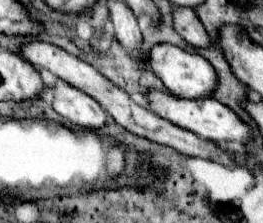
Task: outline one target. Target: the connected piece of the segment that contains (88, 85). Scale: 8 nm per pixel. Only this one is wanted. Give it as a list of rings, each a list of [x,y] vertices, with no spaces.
[[[31,41],[31,43],[25,43],[21,47],[21,55],[25,59],[29,59],[31,65],[35,67],[41,67],[41,69],[47,69],[51,71],[55,77],[71,83],[73,87],[85,91],[87,95],[91,95],[121,127],[125,127],[127,131],[135,133],[135,135],[141,135],[141,137],[147,137],[155,143],[163,143],[163,145],[169,145],[173,149],[177,149],[179,153],[183,155],[193,155],[193,157],[201,157],[201,159],[209,159],[209,161],[215,161],[219,155],[221,155],[221,149],[215,147],[215,143],[211,141],[205,141],[201,137],[197,137],[195,133],[187,133],[187,129],[177,129],[177,125],[171,125],[169,121],[163,121],[161,117],[155,117],[155,113],[151,113],[147,107],[135,103],[123,89],[115,87],[109,79],[105,79],[99,71],[95,71],[89,63],[81,61],[79,57],[73,57],[69,55],[67,51],[51,45],[51,43],[45,43],[45,41]]]

